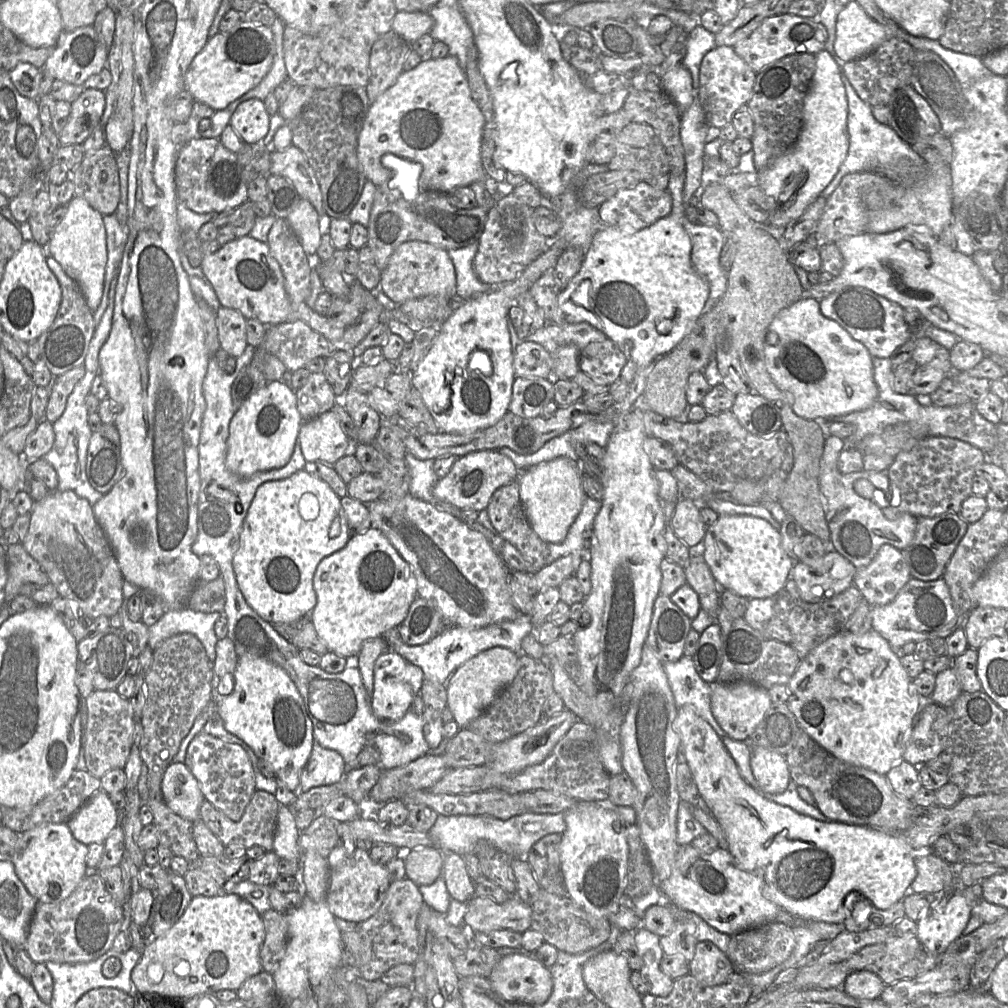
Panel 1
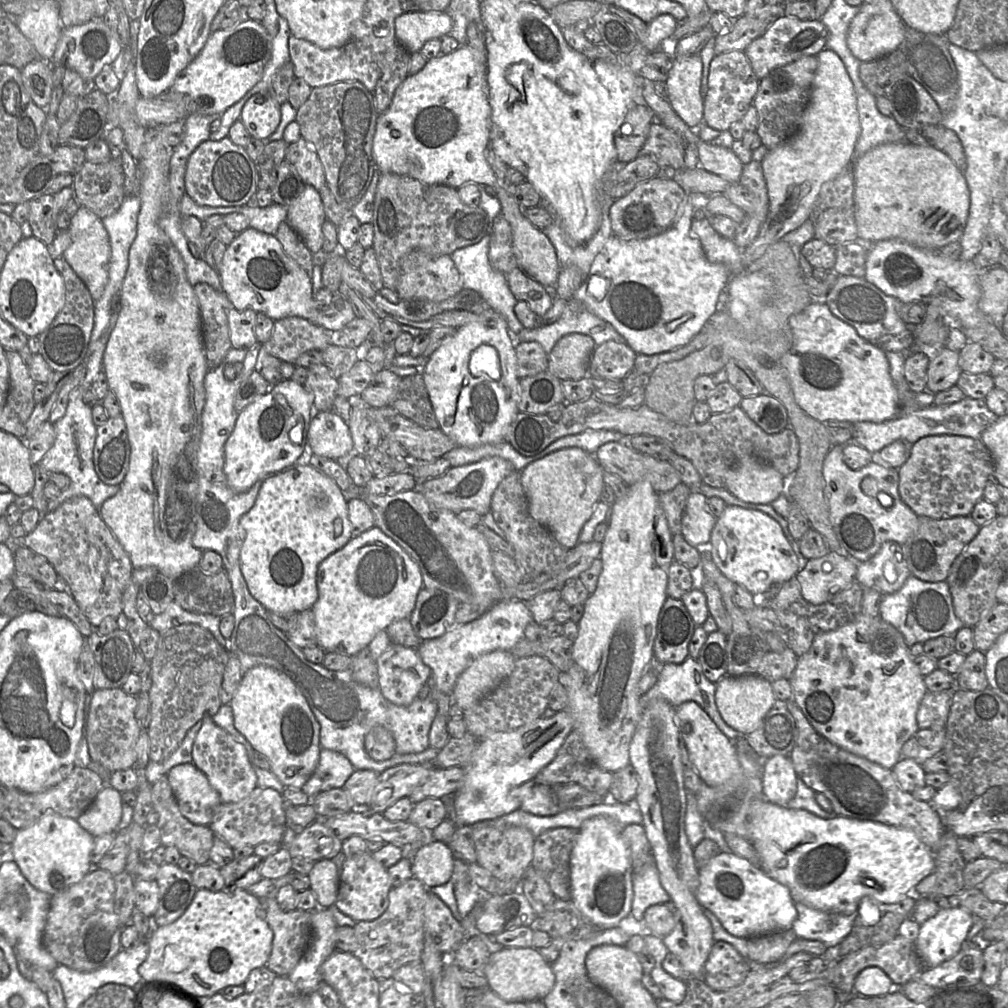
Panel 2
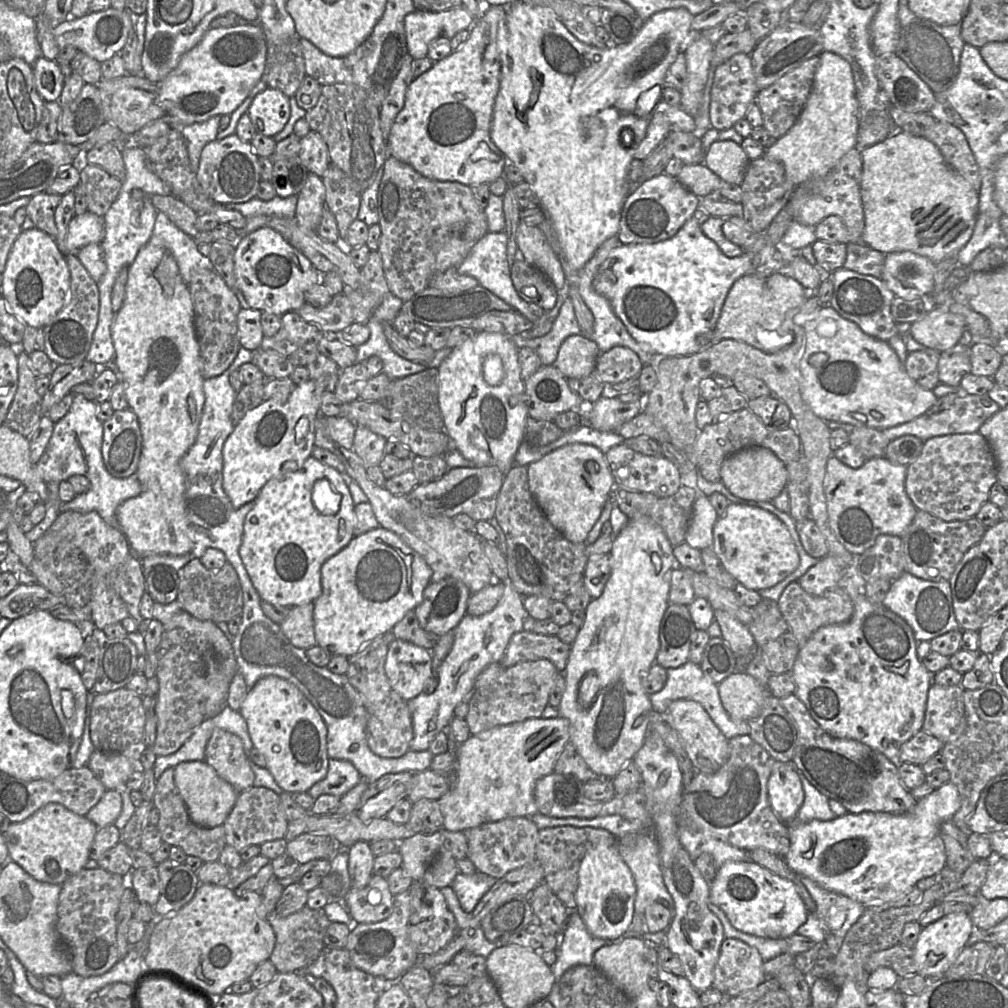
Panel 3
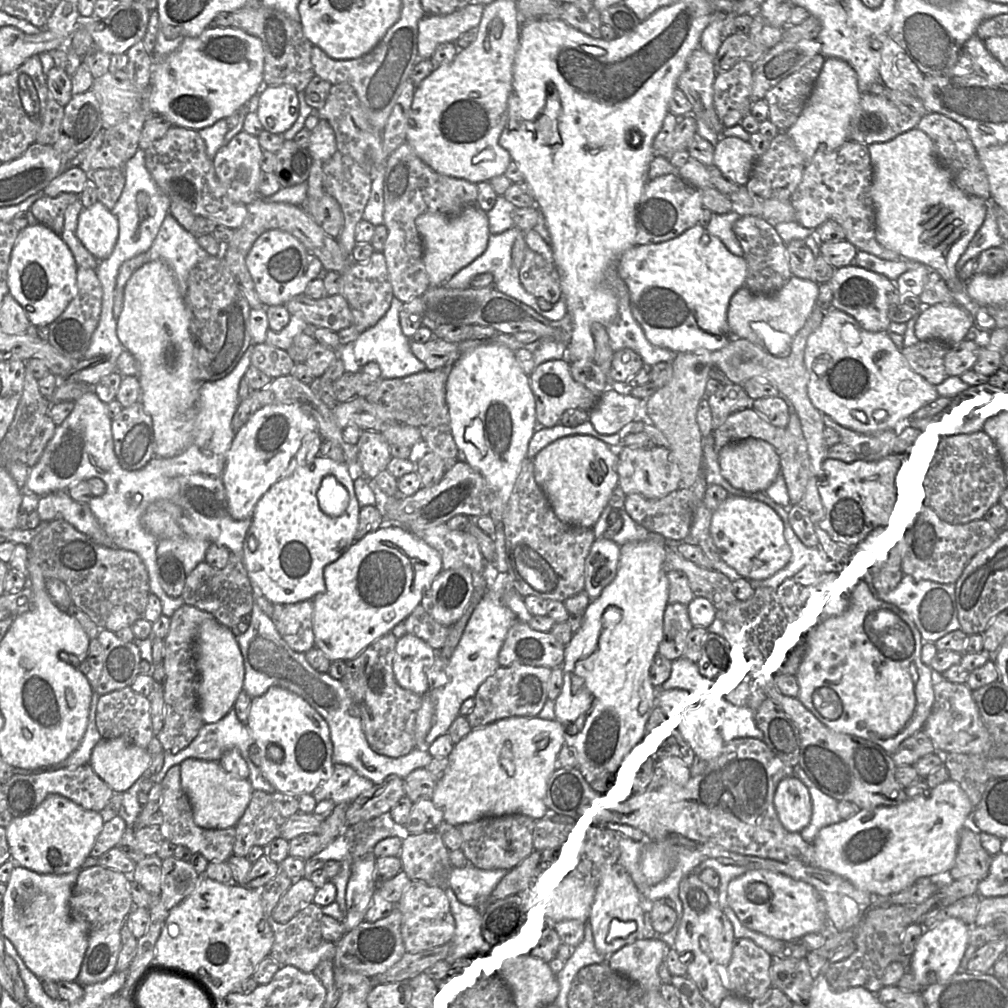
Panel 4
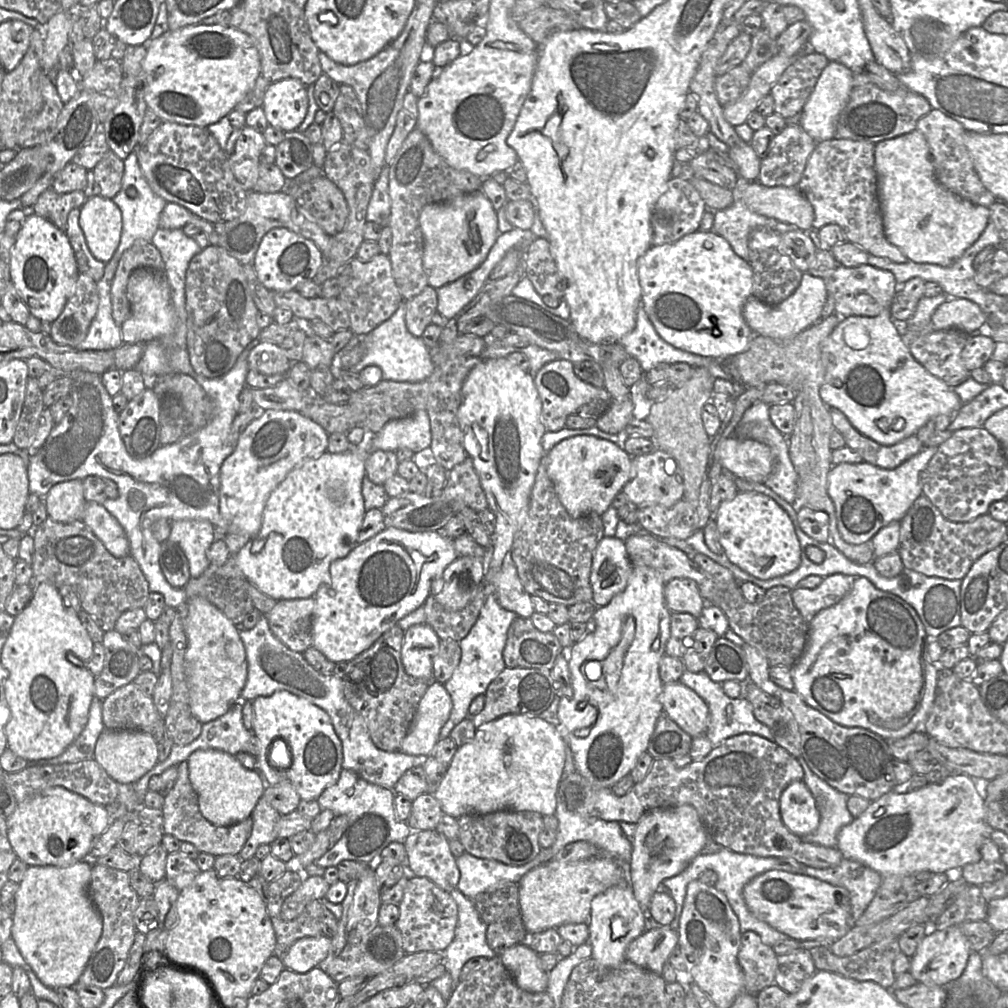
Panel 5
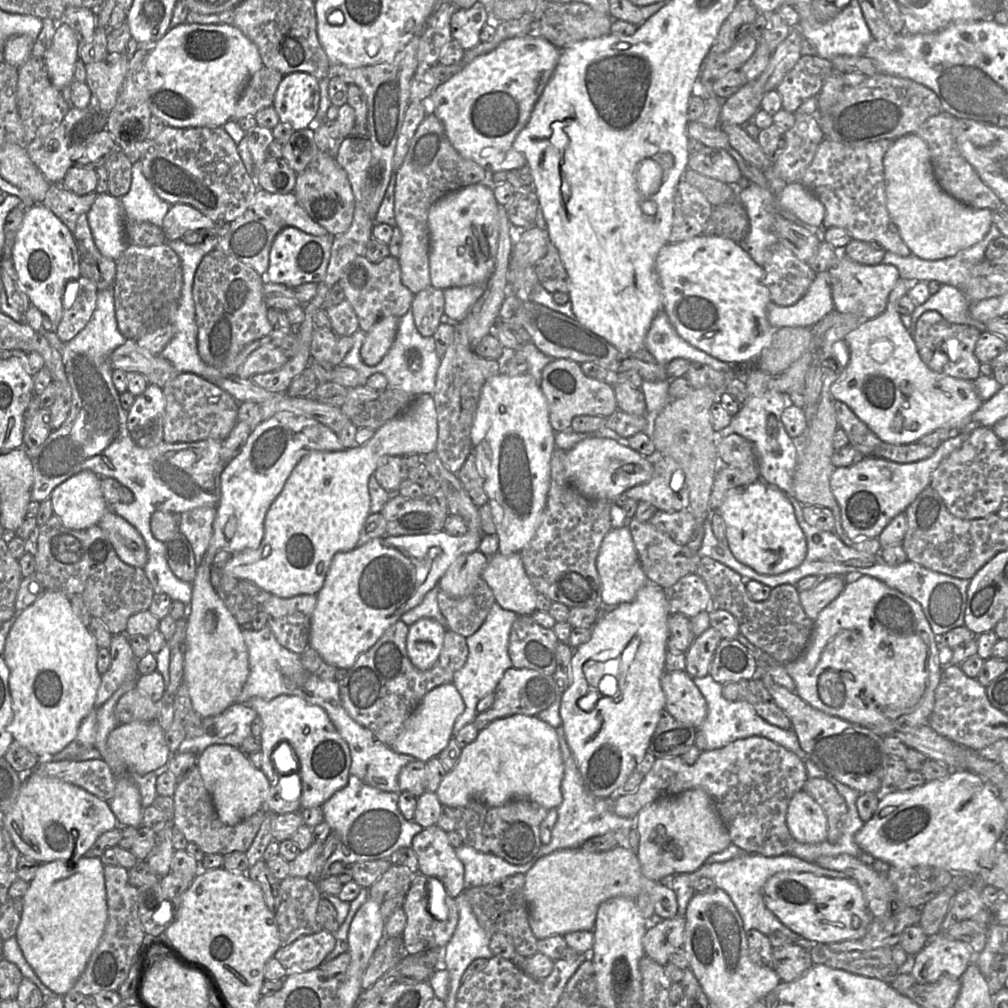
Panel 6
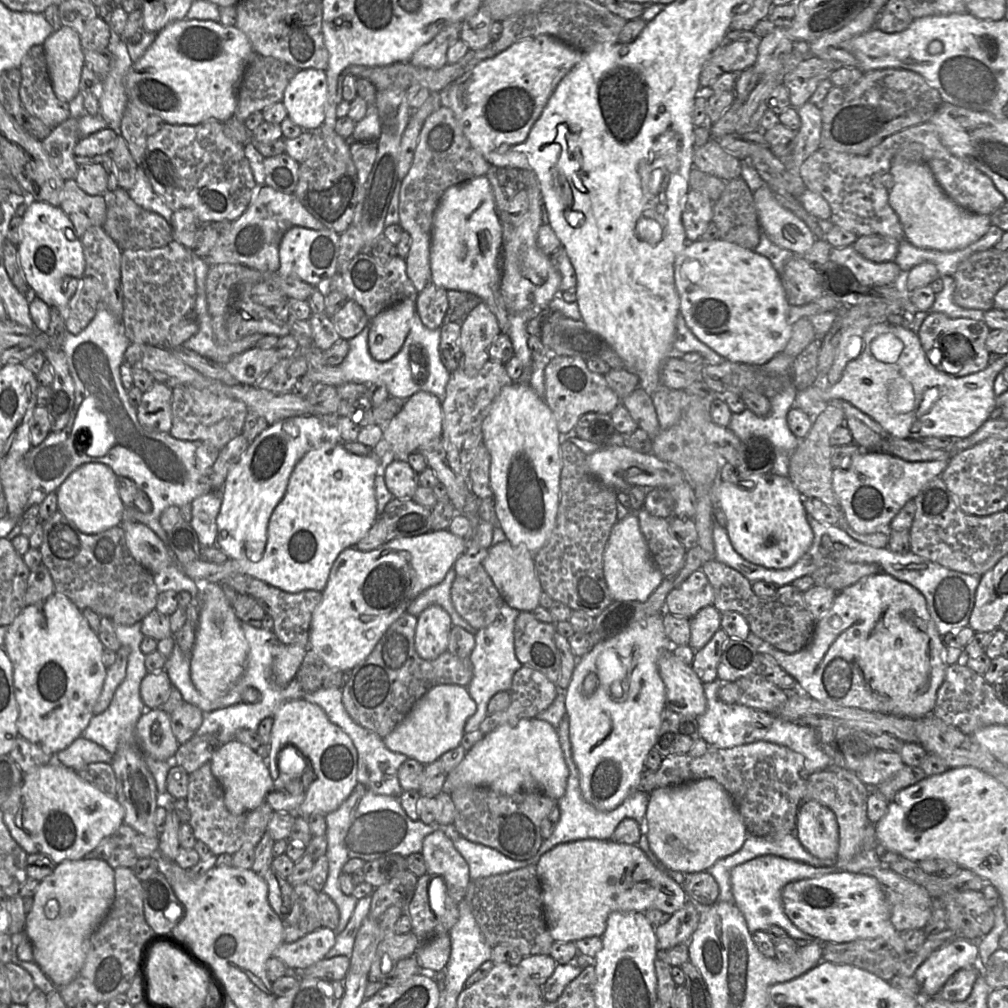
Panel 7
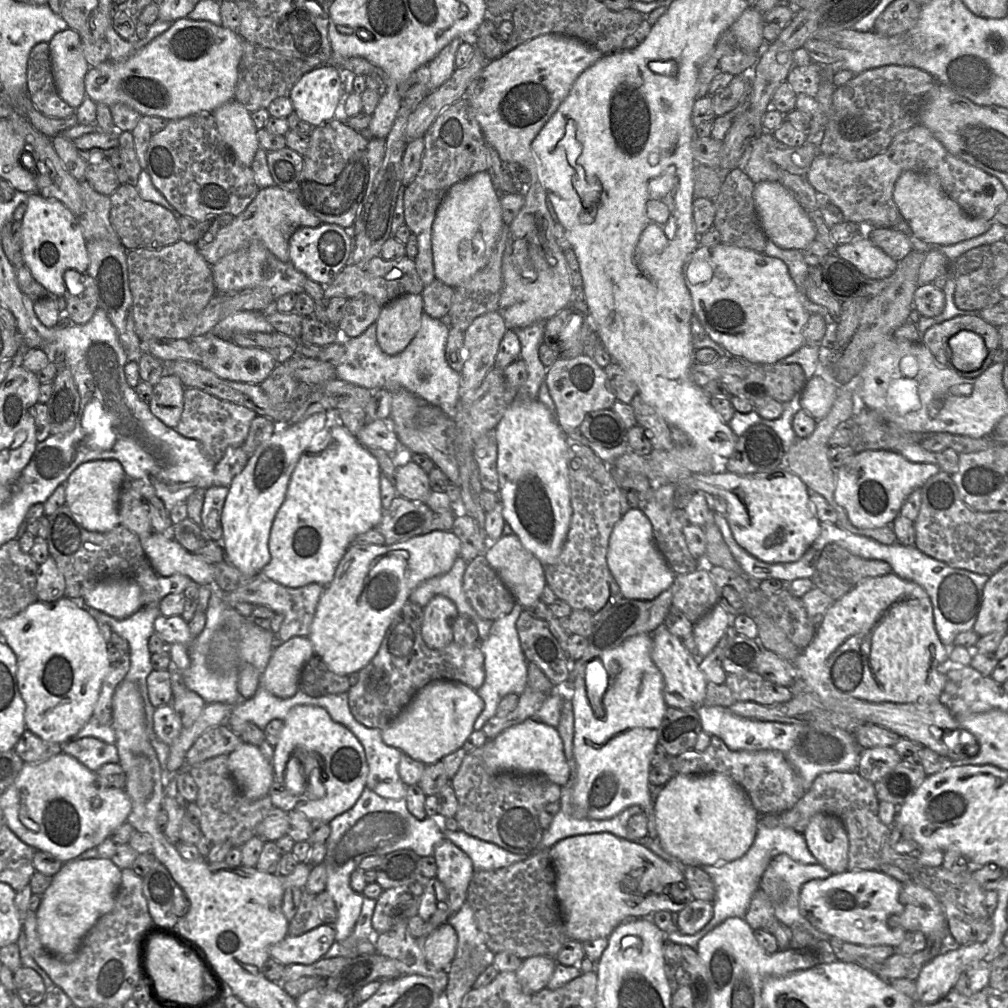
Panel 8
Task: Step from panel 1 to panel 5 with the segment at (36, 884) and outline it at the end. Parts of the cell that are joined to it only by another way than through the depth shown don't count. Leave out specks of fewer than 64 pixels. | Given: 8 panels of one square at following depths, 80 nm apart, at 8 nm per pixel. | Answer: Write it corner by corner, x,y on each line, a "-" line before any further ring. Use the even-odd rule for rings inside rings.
56,786
18,803
6,820
6,828
17,858
27,865
66,867
81,861
110,823
106,806
94,804
77,793

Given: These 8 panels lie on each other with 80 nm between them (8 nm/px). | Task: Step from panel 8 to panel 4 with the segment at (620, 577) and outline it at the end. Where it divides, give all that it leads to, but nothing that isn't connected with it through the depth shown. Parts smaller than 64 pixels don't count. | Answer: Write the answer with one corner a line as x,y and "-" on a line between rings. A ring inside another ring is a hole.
604,537
595,540
585,562
585,590
591,600
598,599
603,590
614,580
619,559
620,545

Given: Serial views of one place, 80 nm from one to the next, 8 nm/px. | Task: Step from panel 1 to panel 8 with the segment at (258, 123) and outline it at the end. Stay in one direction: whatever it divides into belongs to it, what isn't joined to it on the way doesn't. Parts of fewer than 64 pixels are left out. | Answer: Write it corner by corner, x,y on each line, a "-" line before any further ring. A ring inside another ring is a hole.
322,65
304,74
289,93
294,112
314,128
334,119
336,108
344,99
341,74
335,65

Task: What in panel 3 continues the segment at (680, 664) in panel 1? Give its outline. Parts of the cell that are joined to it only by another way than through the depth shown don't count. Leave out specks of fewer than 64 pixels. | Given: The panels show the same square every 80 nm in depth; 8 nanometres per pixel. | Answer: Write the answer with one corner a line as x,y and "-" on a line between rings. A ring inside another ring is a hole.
690,660
678,668
668,668
667,681
664,687
650,695
653,710
660,713
667,713
670,704
678,699
689,699
700,703
727,739
748,735
750,732
748,721
734,720
725,710
719,696
718,684
708,679
703,673
701,666

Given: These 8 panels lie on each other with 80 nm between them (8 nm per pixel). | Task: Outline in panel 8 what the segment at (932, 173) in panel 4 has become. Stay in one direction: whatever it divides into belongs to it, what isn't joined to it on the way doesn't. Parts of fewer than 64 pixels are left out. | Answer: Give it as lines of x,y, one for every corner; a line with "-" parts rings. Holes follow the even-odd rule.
903,172
893,189
893,200
904,220
909,226
910,234
916,242
927,245
956,244
985,233
991,222
969,216
952,200
933,174

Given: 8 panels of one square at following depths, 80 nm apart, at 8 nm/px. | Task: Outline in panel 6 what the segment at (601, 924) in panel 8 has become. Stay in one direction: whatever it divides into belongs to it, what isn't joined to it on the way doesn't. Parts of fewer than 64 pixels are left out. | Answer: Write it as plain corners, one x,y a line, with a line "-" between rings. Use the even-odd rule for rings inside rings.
616,846
605,852
587,852
582,848
554,851
525,873
524,894
529,911
529,924
535,937
564,936
569,932
593,931
599,906
614,897
635,899
641,892
650,895
655,915
662,919
676,917
675,892
660,881
646,878
637,854
630,848

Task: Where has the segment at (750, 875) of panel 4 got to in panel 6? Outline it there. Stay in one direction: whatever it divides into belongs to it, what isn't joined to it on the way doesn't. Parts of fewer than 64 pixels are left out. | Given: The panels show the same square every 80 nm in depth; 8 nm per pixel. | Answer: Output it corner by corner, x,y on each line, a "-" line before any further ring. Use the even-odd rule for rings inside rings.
779,872
763,887
766,907
790,930
806,940
830,944
862,938
873,920
861,887
851,878

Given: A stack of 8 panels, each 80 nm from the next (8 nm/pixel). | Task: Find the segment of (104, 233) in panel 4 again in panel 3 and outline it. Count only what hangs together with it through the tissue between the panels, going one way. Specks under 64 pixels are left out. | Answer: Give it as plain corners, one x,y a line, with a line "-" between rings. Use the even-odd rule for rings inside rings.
86,211
71,220
65,239
66,251
76,254
77,250
88,244
101,243
104,236
104,218

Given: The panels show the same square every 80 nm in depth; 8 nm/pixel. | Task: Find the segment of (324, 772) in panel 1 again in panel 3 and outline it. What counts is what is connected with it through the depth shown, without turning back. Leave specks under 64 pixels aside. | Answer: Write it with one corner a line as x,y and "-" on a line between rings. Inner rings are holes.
329,758
326,776
313,784
307,793
314,800
323,794
341,797
360,780
362,780
362,777
351,762

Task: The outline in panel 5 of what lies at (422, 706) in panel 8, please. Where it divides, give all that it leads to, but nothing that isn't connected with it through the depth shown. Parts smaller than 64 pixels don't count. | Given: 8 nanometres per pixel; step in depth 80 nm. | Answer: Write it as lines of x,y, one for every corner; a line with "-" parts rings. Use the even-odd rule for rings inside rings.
432,681
418,703
400,751
429,756
440,739
440,730
448,720
451,709
452,700
444,684

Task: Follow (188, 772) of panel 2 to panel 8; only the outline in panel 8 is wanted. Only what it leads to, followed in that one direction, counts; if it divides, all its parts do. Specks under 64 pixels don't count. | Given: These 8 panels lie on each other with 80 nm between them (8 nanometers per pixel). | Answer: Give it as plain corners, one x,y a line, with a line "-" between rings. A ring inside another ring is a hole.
242,743
228,754
228,769
246,798
257,800
268,794
273,782
273,768
259,747

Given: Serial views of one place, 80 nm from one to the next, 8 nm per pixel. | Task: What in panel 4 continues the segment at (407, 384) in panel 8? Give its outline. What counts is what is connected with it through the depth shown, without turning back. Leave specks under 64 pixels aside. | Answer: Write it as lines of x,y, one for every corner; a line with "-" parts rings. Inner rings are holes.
393,297
390,308
374,326
361,332
354,343
340,346
335,351
336,356
344,362
346,372
359,372
368,362
378,363
382,379
403,378
427,370
426,365
411,351
411,339
406,337
401,329
400,312
403,305
400,300

